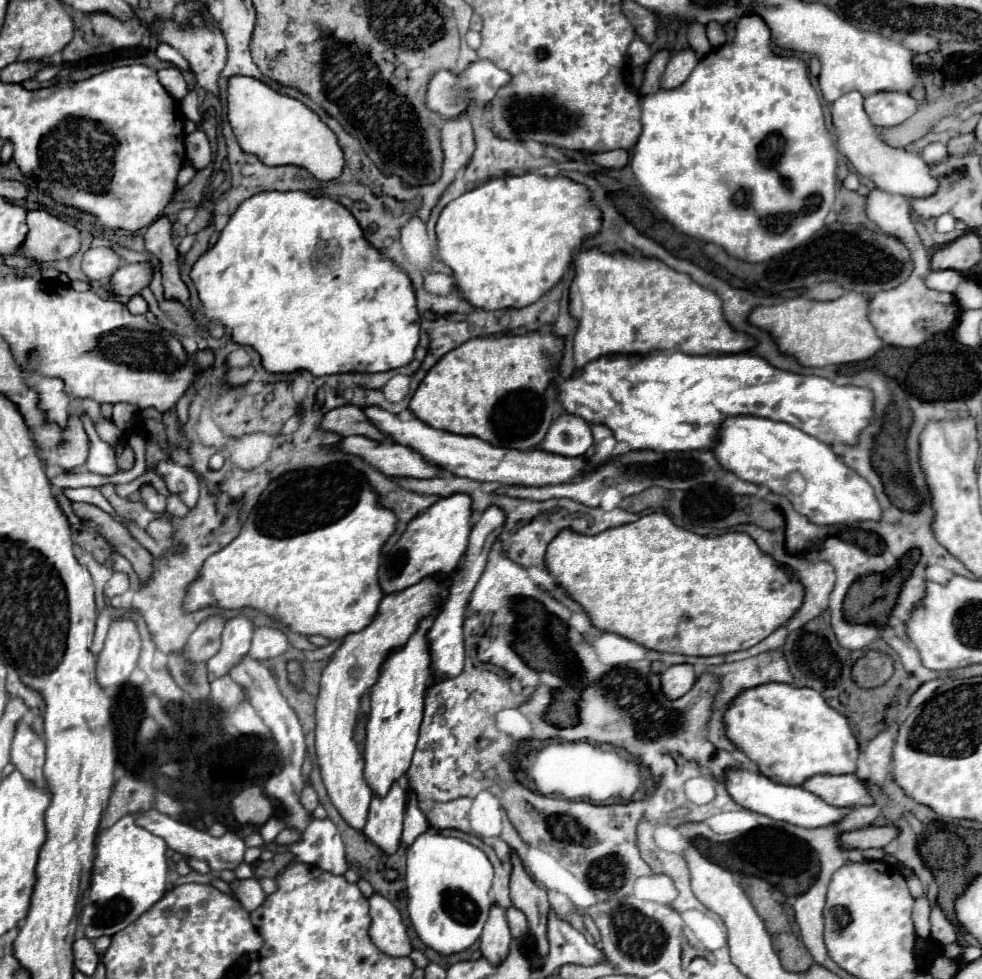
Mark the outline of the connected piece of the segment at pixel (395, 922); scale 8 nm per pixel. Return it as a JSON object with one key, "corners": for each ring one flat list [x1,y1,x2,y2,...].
{"corners":[[373,895,369,899,371,905,371,941,385,953,391,957,409,957,411,949,411,941,407,937,407,929,401,921,401,915,397,911,397,907,387,901,381,895]]}

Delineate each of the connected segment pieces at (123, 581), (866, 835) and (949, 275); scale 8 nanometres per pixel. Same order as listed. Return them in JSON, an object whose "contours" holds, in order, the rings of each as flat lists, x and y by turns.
{"contours":[[[113,573,113,577,105,585,105,597,113,599,115,595,123,595,129,589,129,577,125,573]],[[865,827,863,831,845,831,839,833,839,843,843,847,855,847,855,849,869,849,869,847,885,847,891,839,895,839,899,833,897,827]],[[931,271,925,277,925,285,935,291,953,291,961,279,959,271]]]}

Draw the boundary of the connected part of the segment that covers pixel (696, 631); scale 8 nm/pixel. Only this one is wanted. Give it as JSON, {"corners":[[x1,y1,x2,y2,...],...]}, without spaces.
{"corners":[[651,513,651,515,643,515,641,519,637,519,635,523,629,525,621,525,621,527,613,527,607,529,599,535,593,537,585,537,585,535,577,535,571,531,561,531,547,547,547,569,549,573,557,579,557,583,569,591,569,595,583,605,583,609,587,611,591,623,605,633,615,633,621,635,625,639,631,639,651,651,659,651,659,653,681,653,681,655,721,655,721,653,733,653,733,651,743,651,749,649,753,645,757,645,759,641,763,641,765,637,769,637,775,629,779,629,781,625,785,625,803,605,803,597,805,597,805,587,799,581,799,577,791,575,783,565,775,563,775,559,771,559,771,555,763,555,763,551,759,551,759,545,741,531,729,531,717,537,703,537,697,533,691,533,683,527,677,527,665,513]]}

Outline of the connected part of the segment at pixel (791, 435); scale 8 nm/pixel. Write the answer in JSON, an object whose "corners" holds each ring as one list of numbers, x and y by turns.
{"corners":[[735,415,727,417,721,423,717,439,719,445,713,447,713,455,715,459,719,459,723,469,731,471,743,481,765,485,773,493,789,497,785,475,791,471,799,471,805,477,805,489,791,501,799,513,807,515,817,525,881,519,881,507,873,495,873,487,853,469,845,467,827,443,803,433,797,427,791,427,789,423,755,415]]}

